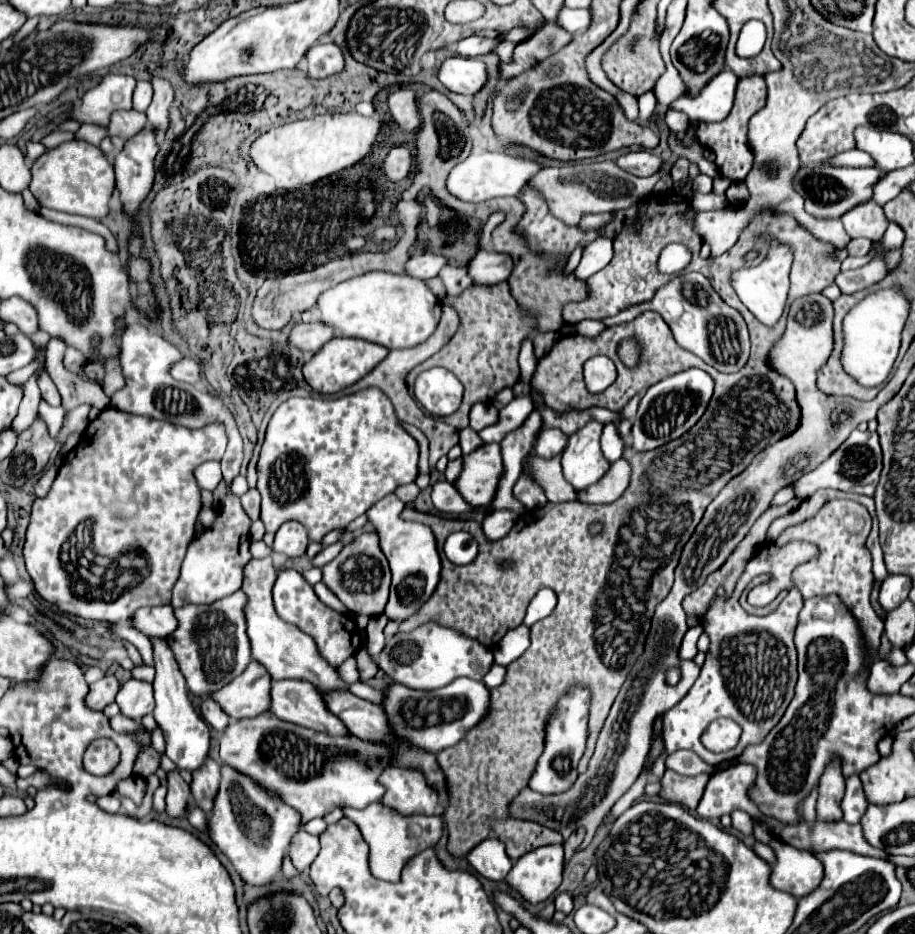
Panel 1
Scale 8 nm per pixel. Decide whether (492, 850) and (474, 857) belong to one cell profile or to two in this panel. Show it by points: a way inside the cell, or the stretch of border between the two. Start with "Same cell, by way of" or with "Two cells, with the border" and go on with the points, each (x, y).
Same cell, by way of (483, 853)

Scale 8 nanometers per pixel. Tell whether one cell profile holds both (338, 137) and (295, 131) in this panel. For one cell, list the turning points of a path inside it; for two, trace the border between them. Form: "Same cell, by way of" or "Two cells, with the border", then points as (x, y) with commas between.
Same cell, by way of (317, 138)

